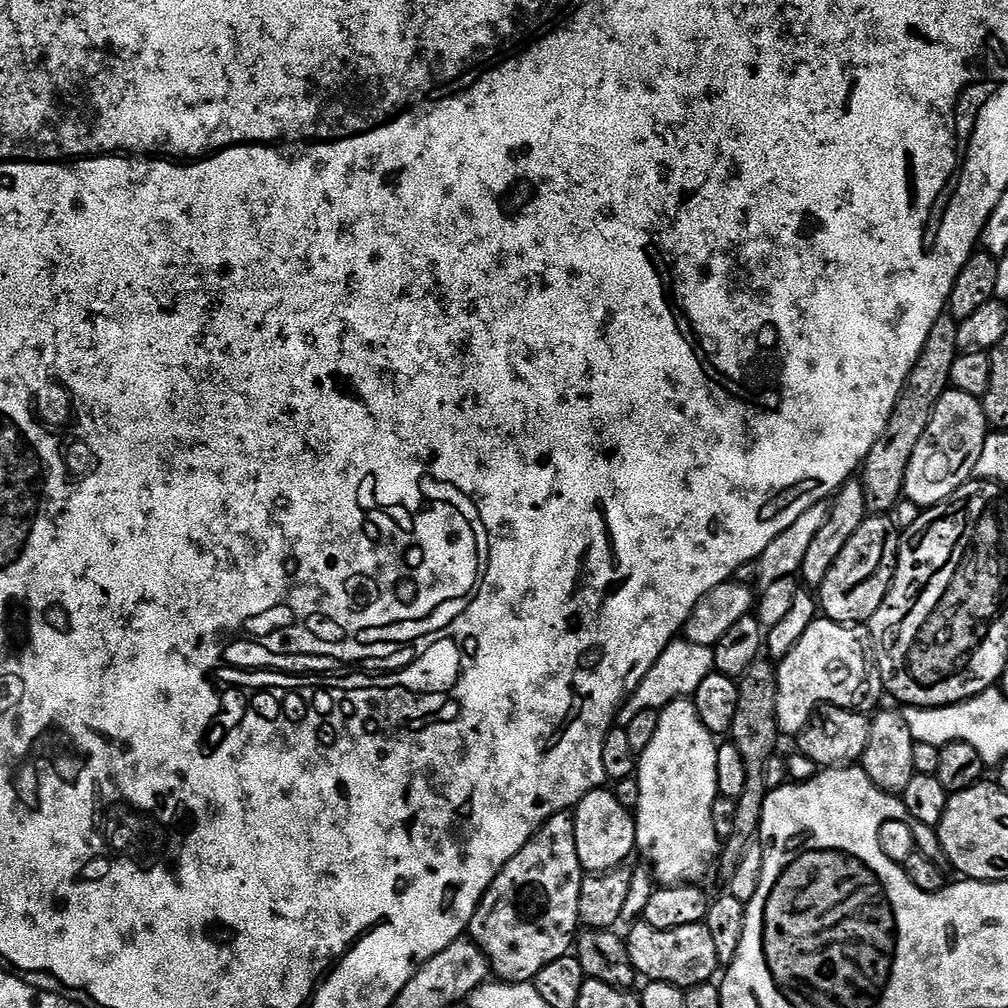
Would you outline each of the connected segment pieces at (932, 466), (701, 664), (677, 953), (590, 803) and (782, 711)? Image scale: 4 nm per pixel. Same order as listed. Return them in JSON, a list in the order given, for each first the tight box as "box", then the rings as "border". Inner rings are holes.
[{"box":[903,390,990,510],"border":[[[955,390],[944,392],[934,406],[926,434],[922,434],[918,446],[914,446],[910,466],[906,466],[903,499],[917,504],[920,510],[951,500],[960,487],[973,479],[983,443],[989,433],[990,425],[984,413],[984,405],[977,397]]]},{"box":[615,638,715,726],"border":[[[677,638],[662,650],[658,662],[642,678],[642,682],[636,687],[636,691],[628,697],[627,701],[616,714],[615,723],[623,726],[629,724],[642,710],[659,710],[672,704],[676,700],[695,697],[698,686],[706,682],[706,678],[715,669],[714,654],[711,648],[698,646],[698,642],[690,642],[683,638]]]},{"box":[627,922,722,990],"border":[[[637,922],[627,932],[630,962],[645,981],[661,980],[687,990],[709,983],[715,977],[712,975],[721,971],[722,965],[718,962],[718,954],[707,923],[678,926],[674,930],[659,932],[654,930],[654,926]]]},{"box":[574,787,637,873],"border":[[[607,787],[593,788],[585,794],[574,809],[574,819],[578,862],[585,873],[609,872],[619,868],[631,852],[637,851],[635,815],[622,806]]]},{"box":[776,618,885,737],"border":[[[818,618],[798,638],[798,646],[790,650],[785,660],[779,661],[778,702],[776,721],[785,737],[799,737],[800,731],[821,704],[833,704],[853,710],[875,709],[880,696],[885,695],[884,683],[876,671],[876,658],[867,639],[859,636],[855,627],[839,624],[827,618]]]}]

